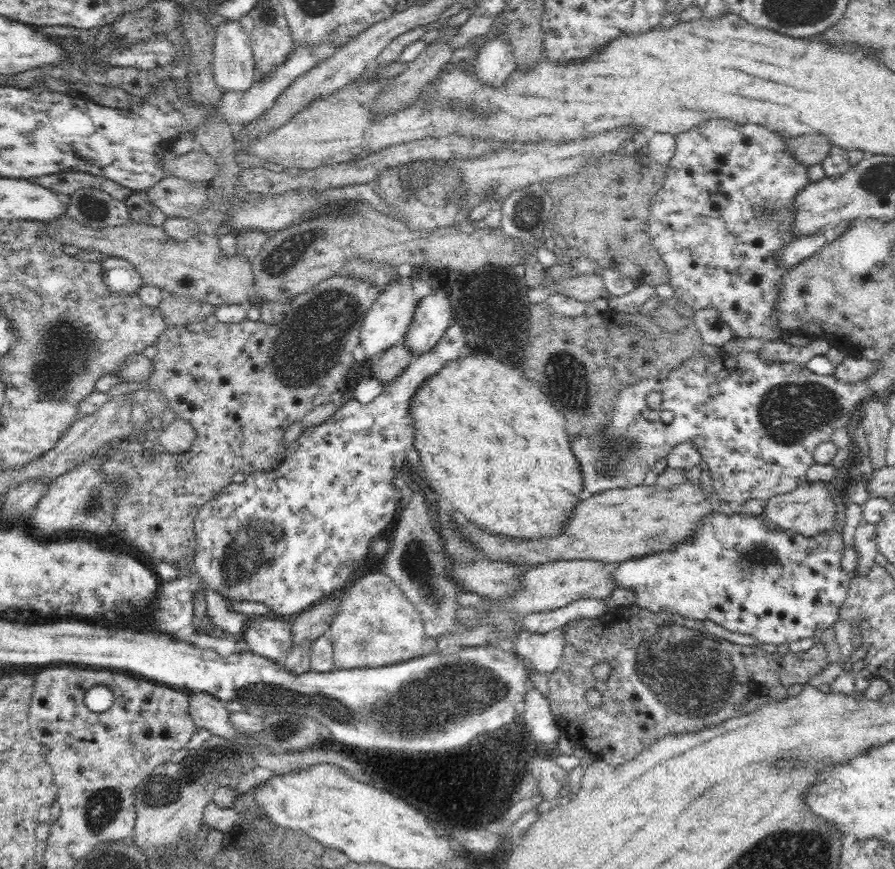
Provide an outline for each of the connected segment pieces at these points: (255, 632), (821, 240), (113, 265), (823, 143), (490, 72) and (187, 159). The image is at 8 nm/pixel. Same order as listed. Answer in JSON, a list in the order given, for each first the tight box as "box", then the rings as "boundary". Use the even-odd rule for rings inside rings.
[{"box":[244,616,293,661],"boundary":[[[251,616],[244,640],[248,650],[258,656],[264,656],[272,661],[284,661],[293,648],[292,622],[284,622],[282,617],[277,616]]]},{"box":[776,233,829,269],"boundary":[[[816,233],[811,235],[800,235],[794,240],[790,241],[790,244],[782,246],[782,250],[776,254],[776,259],[781,266],[787,269],[795,268],[799,266],[802,260],[806,260],[816,254],[822,246],[826,246],[829,240],[824,233]]]},{"box":[98,256,143,294],"boundary":[[[107,256],[98,262],[102,266],[103,278],[107,288],[114,294],[136,294],[143,286],[138,269],[125,258]]]},{"box":[787,134,832,167],"boundary":[[[804,134],[787,140],[789,152],[806,167],[820,165],[831,154],[832,142],[824,134]]]},{"box":[474,32,516,88],"boundary":[[[498,32],[496,38],[488,38],[486,44],[478,51],[474,76],[478,76],[482,84],[496,88],[502,86],[502,82],[506,82],[516,68],[512,54],[509,42]]]},{"box":[161,147,219,182],"boundary":[[[198,147],[180,157],[171,153],[161,157],[161,166],[166,176],[176,176],[191,182],[210,182],[219,170],[216,160]]]}]

